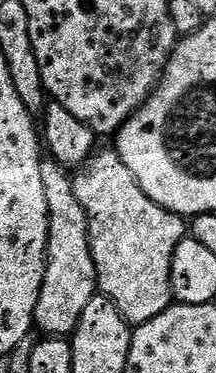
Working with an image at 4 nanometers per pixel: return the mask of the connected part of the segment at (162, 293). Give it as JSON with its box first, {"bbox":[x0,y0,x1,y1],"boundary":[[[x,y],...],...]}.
{"bbox":[72,149,187,328],"boundary":[[[98,149],[93,157],[72,175],[72,179],[73,187],[75,188],[75,196],[79,200],[79,204],[83,204],[83,212],[87,212],[87,220],[89,221],[89,243],[91,244],[91,256],[95,260],[98,291],[100,291],[104,297],[109,298],[111,304],[115,304],[115,308],[119,308],[123,320],[129,323],[130,327],[136,328],[147,324],[147,320],[155,320],[155,316],[159,316],[169,306],[174,305],[175,302],[173,289],[171,288],[171,260],[175,256],[175,248],[179,248],[179,244],[187,236],[186,219],[182,217],[182,215],[172,214],[172,212],[163,209],[159,204],[155,204],[151,200],[151,196],[147,196],[147,192],[143,192],[143,188],[139,188],[139,180],[135,180],[135,176],[131,176],[131,168],[127,168],[127,164],[123,164],[123,160],[117,155],[116,149]]]}

